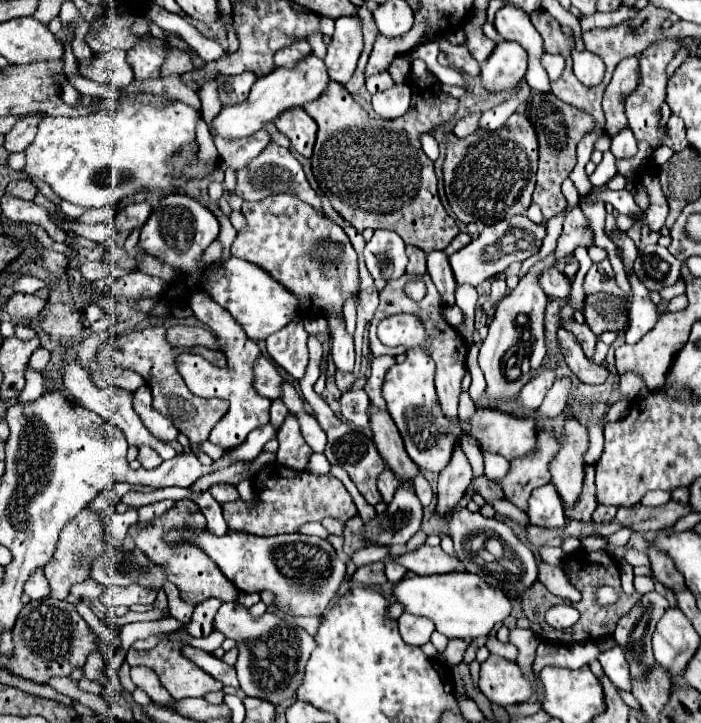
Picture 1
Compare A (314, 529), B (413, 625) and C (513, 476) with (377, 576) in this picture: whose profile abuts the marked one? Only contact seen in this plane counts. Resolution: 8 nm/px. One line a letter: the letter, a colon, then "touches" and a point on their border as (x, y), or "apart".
A: apart
B: apart
C: apart

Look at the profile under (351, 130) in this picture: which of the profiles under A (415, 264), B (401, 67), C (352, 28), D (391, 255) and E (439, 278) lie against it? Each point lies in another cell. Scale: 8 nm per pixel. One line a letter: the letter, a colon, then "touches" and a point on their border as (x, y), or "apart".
A: touches (418, 247)
B: touches (410, 72)
C: touches (338, 82)
D: touches (393, 232)
E: touches (436, 250)

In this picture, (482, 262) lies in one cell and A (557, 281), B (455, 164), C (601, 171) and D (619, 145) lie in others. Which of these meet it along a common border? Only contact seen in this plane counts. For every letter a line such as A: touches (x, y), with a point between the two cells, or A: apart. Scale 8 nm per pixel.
A: apart
B: touches (506, 219)
C: apart
D: apart

